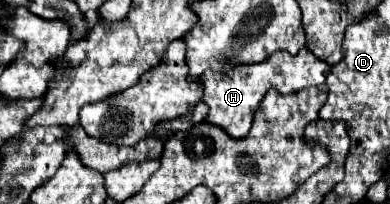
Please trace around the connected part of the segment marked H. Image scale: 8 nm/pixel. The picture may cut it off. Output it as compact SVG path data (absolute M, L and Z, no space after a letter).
M303 48L297 56L291 56L287 52L275 52L271 58L259 64L241 64L235 66L229 72L213 72L207 70L199 82L203 86L203 102L209 106L207 122L223 128L231 138L239 140L245 138L251 130L253 114L267 94L269 88L277 88L283 94L291 94L297 90L305 90L311 86L321 86L325 82L325 76L329 72L329 64L313 56L311 50Z

